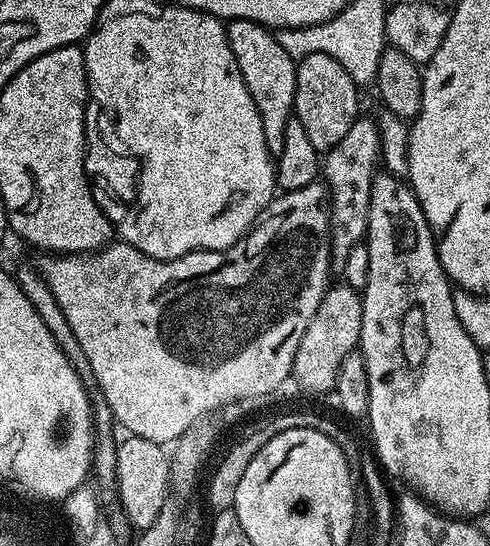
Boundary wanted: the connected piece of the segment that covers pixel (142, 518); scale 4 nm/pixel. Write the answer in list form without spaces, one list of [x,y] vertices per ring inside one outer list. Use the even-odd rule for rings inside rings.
[[[126,435],[117,446],[115,458],[115,485],[117,484],[117,496],[121,499],[121,508],[125,516],[134,524],[137,530],[151,526],[155,518],[167,506],[165,500],[171,491],[170,481],[170,453],[164,447],[155,442],[147,442],[147,438]]]

